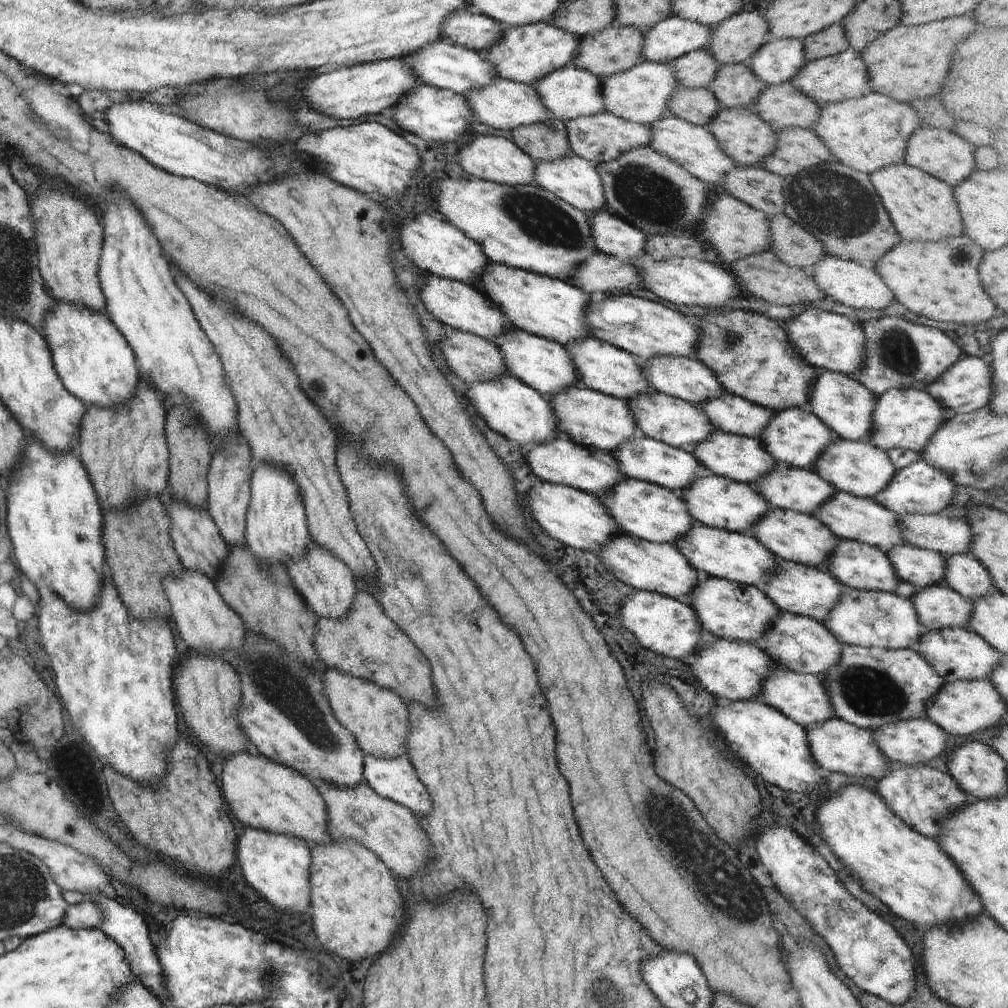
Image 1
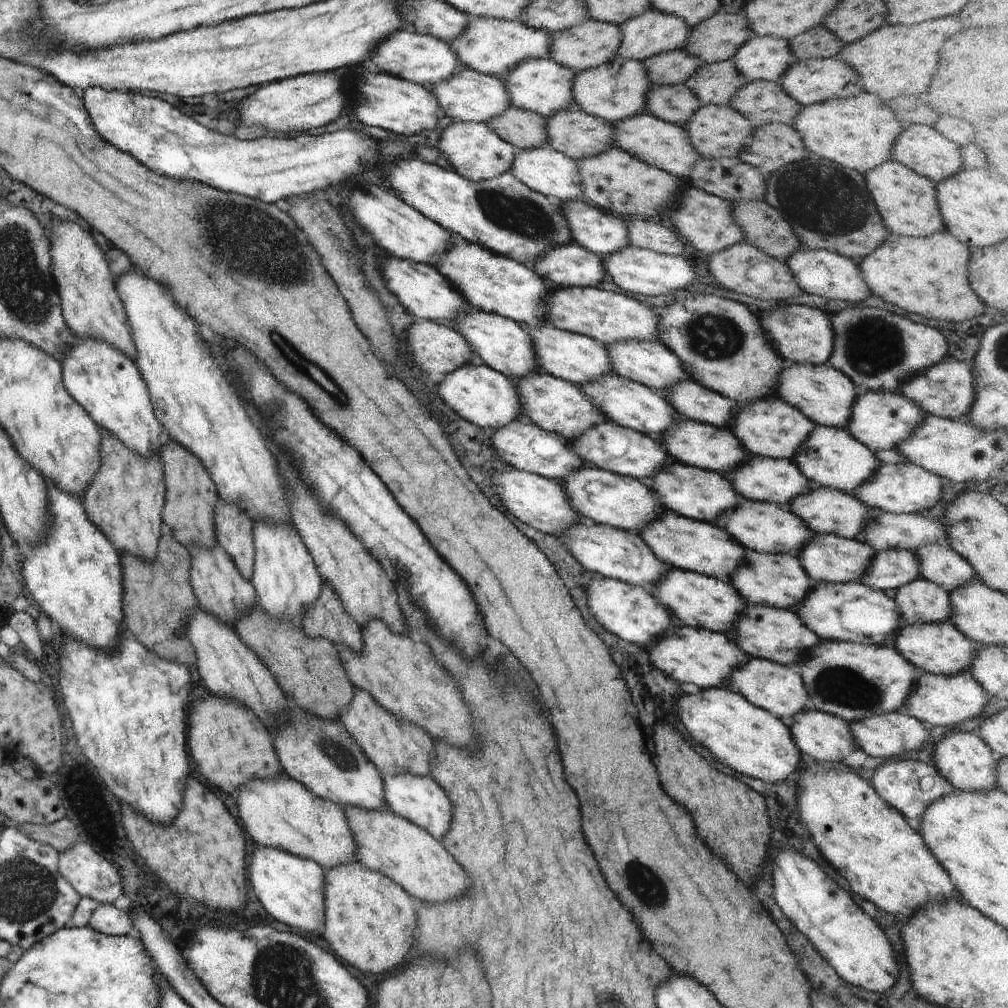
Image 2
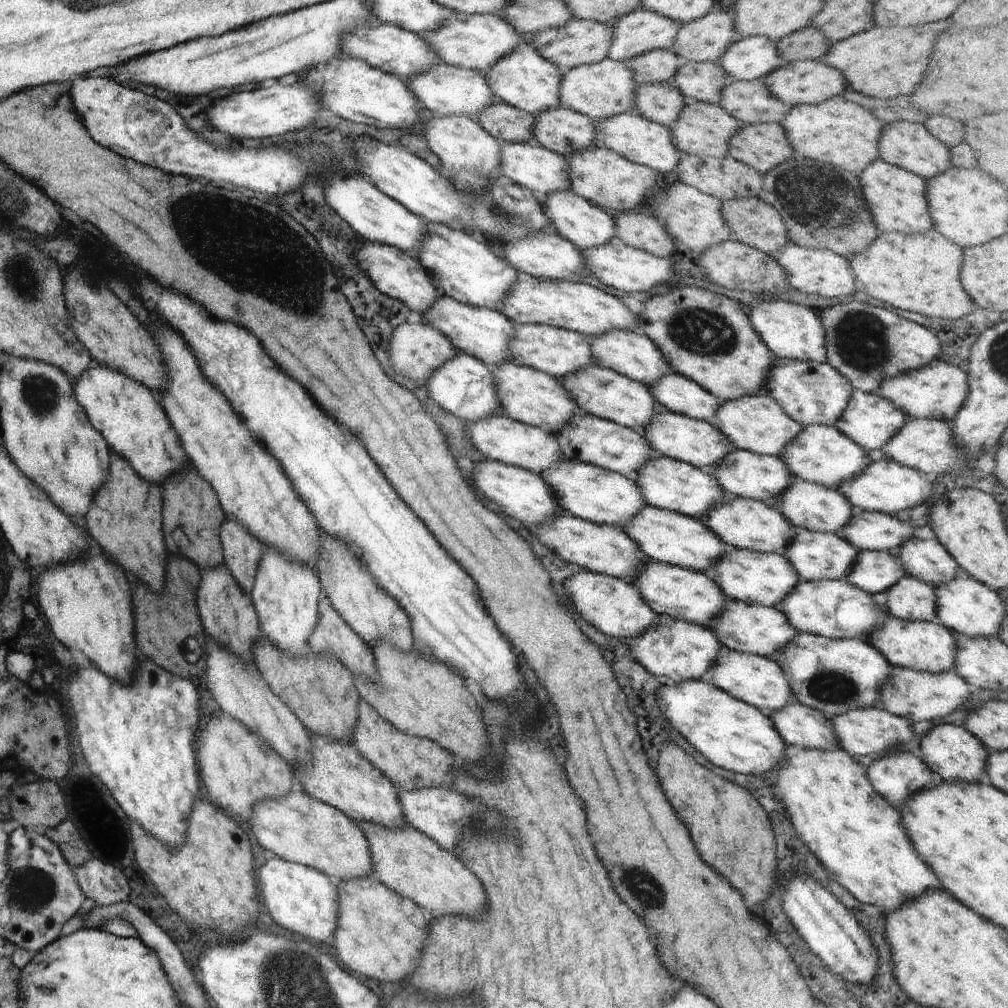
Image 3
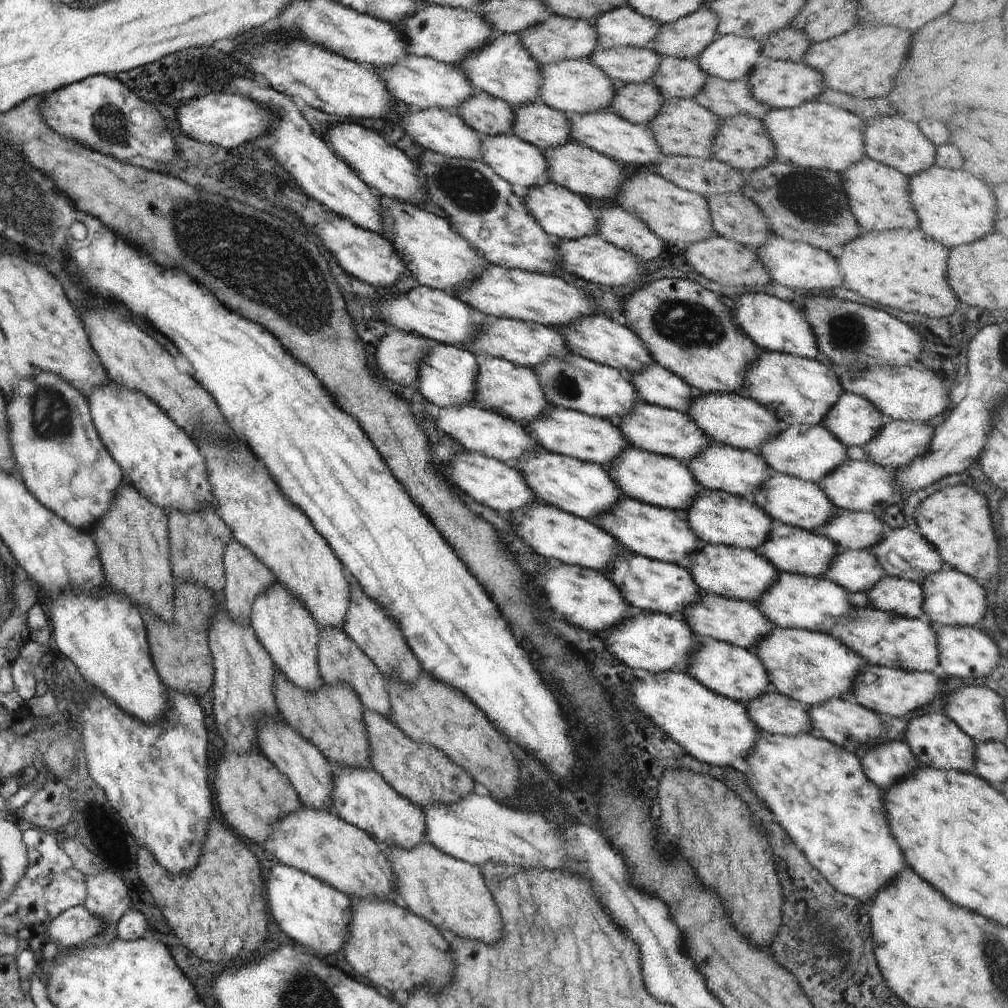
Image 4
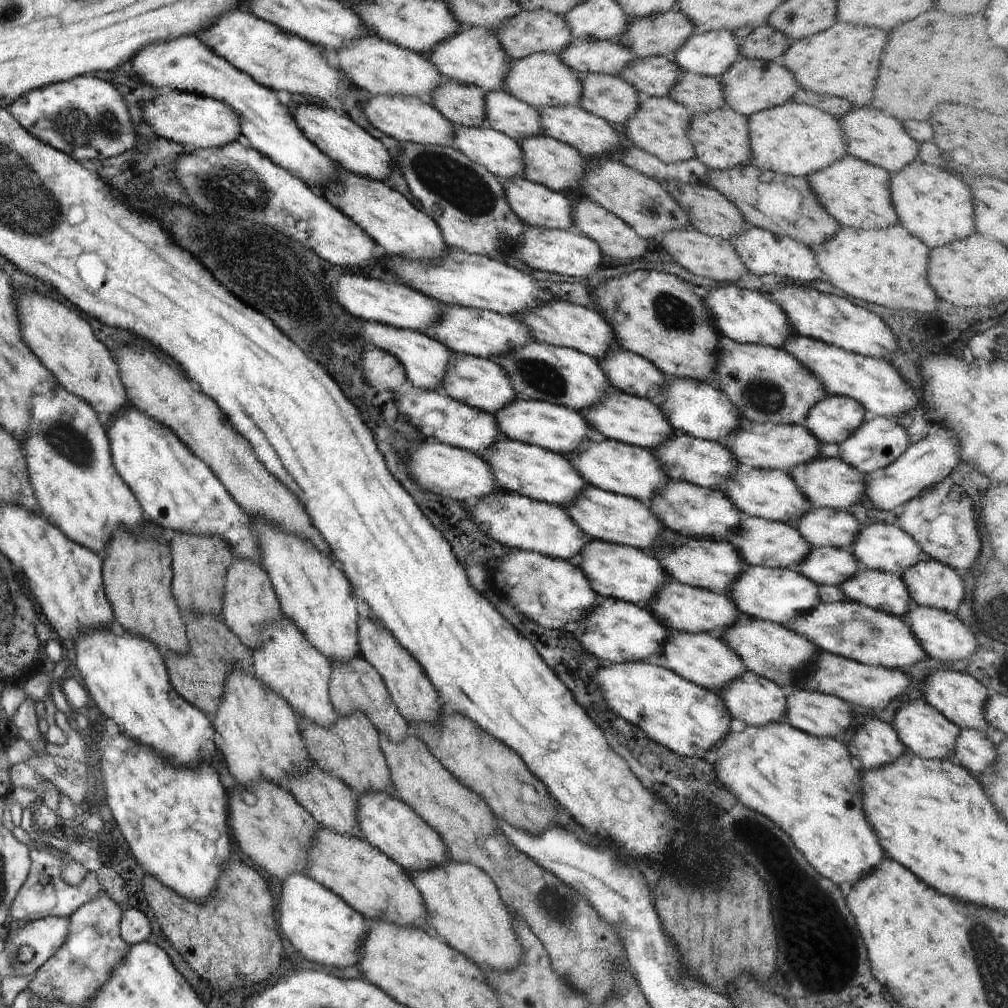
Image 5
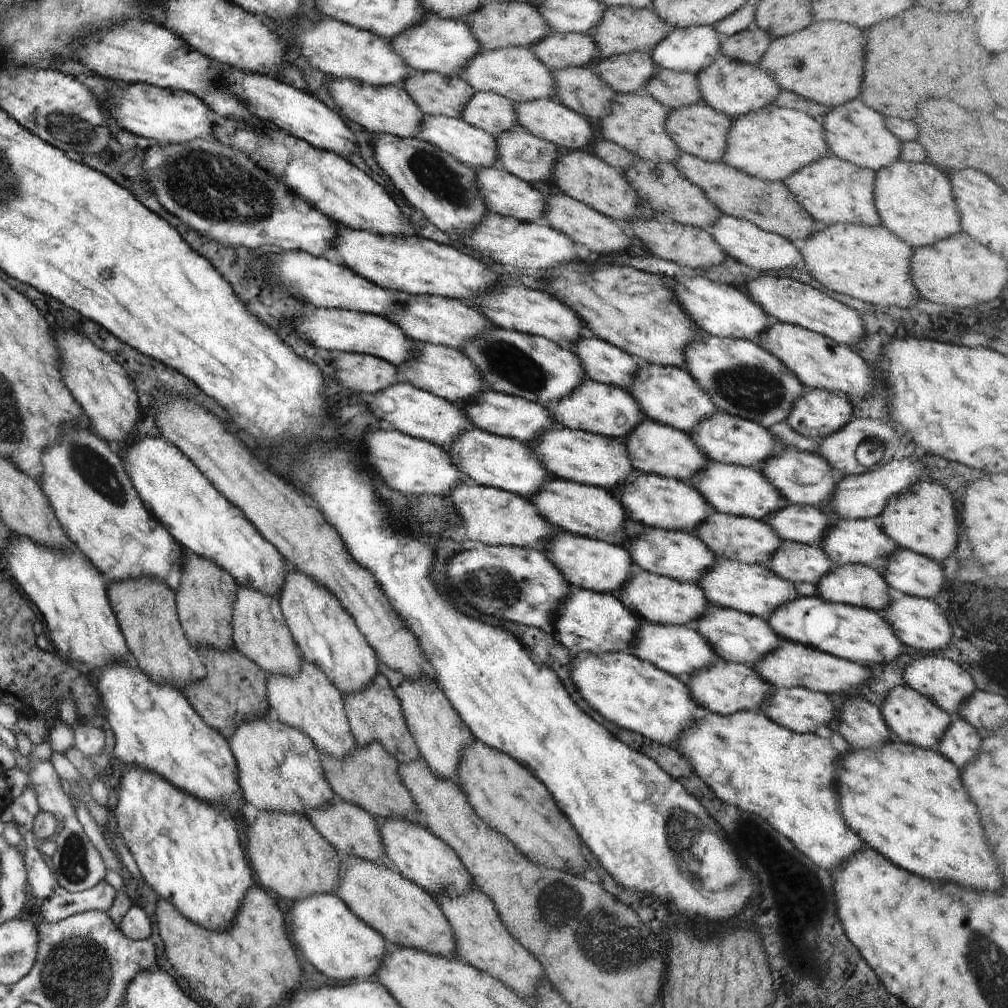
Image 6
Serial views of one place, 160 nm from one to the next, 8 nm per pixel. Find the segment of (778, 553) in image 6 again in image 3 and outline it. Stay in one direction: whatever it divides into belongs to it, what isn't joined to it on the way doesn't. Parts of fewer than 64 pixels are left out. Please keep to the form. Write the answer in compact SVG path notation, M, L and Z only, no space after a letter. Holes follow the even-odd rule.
M860 551L846 580L871 595L886 592L904 576L895 552Z

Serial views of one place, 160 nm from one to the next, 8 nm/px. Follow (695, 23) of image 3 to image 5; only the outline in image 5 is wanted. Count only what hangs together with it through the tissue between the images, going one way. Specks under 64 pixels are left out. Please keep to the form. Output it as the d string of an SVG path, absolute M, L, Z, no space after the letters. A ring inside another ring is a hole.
M672 8L666 14L631 18L626 34L622 34L618 42L628 46L635 59L670 58L690 40L690 36L694 36L694 24L681 9Z

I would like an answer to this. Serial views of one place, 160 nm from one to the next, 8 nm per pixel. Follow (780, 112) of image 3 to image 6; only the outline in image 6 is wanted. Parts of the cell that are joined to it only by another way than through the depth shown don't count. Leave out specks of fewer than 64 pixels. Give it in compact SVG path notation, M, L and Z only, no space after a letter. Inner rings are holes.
M658 67L647 80L642 94L650 95L672 111L683 106L704 103L694 73L679 73L662 67Z

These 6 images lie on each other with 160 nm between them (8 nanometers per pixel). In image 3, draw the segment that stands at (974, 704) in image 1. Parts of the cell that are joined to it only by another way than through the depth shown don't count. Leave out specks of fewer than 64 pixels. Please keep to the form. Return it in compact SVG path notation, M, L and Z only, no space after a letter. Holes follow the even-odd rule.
M893 667L891 674L879 692L878 705L890 714L914 722L931 720L936 724L938 719L960 708L960 704L968 699L973 690L955 670L931 673L913 671L906 667Z

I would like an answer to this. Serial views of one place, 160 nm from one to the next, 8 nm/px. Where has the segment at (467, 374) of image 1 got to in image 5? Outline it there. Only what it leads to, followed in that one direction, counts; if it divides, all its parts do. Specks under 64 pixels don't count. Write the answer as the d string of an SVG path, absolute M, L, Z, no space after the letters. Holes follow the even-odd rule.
M368 345L364 348L360 358L360 368L362 368L362 378L376 390L397 392L408 378L402 362L398 362L394 354L376 346Z

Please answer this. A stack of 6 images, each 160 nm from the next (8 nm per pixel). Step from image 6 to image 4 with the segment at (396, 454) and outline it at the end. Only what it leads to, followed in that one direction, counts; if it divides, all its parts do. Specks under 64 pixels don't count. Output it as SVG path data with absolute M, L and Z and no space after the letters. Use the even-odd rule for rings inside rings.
M464 451L452 456L448 466L448 480L454 482L458 490L472 496L476 502L492 508L501 517L505 517L506 514L509 516L512 512L522 510L528 504L534 504L537 501L534 492L526 484L522 472L519 472L515 465L506 465L478 452Z

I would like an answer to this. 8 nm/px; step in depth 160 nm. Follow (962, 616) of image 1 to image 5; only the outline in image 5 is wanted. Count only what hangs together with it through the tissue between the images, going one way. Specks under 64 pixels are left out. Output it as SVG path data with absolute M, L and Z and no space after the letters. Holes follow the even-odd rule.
M866 569L860 570L842 584L850 601L904 618L910 610L910 592L898 575Z

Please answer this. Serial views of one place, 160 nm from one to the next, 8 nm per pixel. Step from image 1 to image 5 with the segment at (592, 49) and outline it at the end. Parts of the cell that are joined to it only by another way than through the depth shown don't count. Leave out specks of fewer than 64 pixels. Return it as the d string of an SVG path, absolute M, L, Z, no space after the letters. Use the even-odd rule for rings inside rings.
M521 10L512 16L510 20L506 20L502 26L498 26L495 31L498 42L502 42L504 52L512 59L522 59L530 54L538 54L538 52L548 52L559 55L562 50L570 48L570 42L574 40L566 20L562 15L556 15L546 10L526 11Z

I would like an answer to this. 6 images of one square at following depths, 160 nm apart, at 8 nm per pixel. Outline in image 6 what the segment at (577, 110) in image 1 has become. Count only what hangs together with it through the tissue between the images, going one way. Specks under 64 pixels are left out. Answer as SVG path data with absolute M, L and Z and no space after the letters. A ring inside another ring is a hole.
M424 12L418 24L404 29L391 41L392 50L407 64L408 67L424 72L438 72L451 77L458 75L465 62L481 48L464 20L445 19L433 12Z

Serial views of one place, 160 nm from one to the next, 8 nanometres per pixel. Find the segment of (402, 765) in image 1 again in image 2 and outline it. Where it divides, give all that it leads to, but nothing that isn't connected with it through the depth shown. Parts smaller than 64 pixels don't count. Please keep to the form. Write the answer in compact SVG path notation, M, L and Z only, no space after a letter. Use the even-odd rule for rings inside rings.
M384 773L382 778L385 786L385 799L390 810L407 818L420 828L425 828L437 841L441 841L450 828L453 816L450 812L452 806L450 806L445 790L428 775Z

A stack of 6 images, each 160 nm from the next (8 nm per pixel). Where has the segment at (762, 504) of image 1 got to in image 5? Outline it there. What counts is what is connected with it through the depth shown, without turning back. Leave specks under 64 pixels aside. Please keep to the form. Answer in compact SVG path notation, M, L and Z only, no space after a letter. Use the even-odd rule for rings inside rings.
M599 436L584 440L569 460L588 485L643 503L649 503L654 496L658 496L658 490L669 479L652 451Z

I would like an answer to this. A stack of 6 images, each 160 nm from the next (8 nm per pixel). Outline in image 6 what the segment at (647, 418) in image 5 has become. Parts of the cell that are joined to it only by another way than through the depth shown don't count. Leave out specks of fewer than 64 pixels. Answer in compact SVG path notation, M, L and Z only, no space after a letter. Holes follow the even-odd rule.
M582 378L578 386L547 408L556 425L622 440L642 420L643 414L630 391Z

